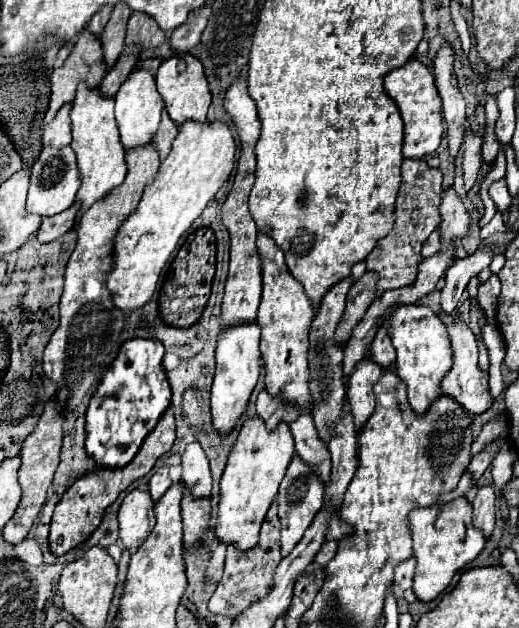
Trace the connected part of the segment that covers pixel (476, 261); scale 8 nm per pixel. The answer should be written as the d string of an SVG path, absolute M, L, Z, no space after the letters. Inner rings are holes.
M494 243L480 247L478 251L474 251L472 255L464 257L464 259L458 259L456 265L452 265L446 271L446 285L444 285L442 297L440 297L440 305L446 315L450 315L458 307L460 297L462 297L468 281L474 277L474 273L480 273L484 267L490 267L492 257L494 257Z

